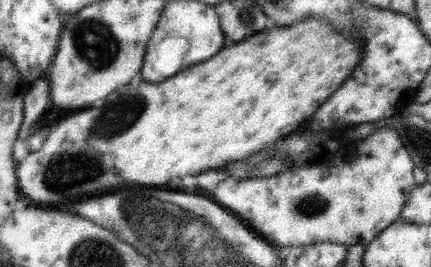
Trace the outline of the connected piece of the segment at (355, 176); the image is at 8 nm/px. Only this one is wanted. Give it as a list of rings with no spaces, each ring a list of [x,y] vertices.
[[[376,129],[373,134],[366,136],[360,142],[360,148],[350,148],[346,152],[346,156],[342,156],[342,160],[334,160],[330,168],[322,168],[316,166],[304,166],[304,167],[292,167],[289,171],[284,171],[283,173],[277,173],[271,177],[266,178],[256,178],[250,177],[246,180],[235,179],[234,177],[222,184],[216,186],[214,190],[214,200],[222,206],[222,208],[230,210],[232,214],[244,218],[246,226],[254,230],[256,234],[260,235],[266,242],[273,244],[277,248],[281,247],[291,247],[291,246],[302,246],[311,245],[319,242],[332,242],[345,244],[347,246],[354,244],[367,245],[369,242],[373,241],[373,238],[378,236],[381,230],[384,230],[388,225],[391,225],[396,219],[401,215],[402,207],[406,203],[406,198],[412,192],[415,187],[414,174],[414,161],[409,157],[408,151],[404,148],[404,143],[400,141],[400,136],[392,129]]]

